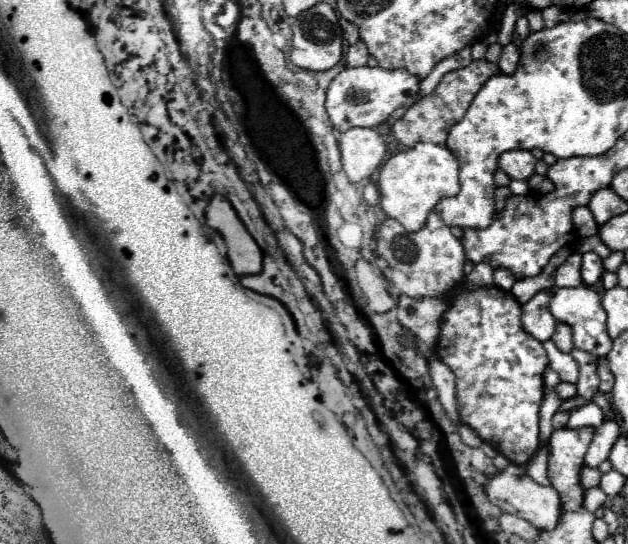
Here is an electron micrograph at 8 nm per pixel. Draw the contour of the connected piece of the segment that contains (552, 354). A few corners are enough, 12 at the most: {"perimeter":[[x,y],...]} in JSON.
{"perimeter":[[543,344],[549,366],[561,380],[577,382],[575,360],[553,344]]}

